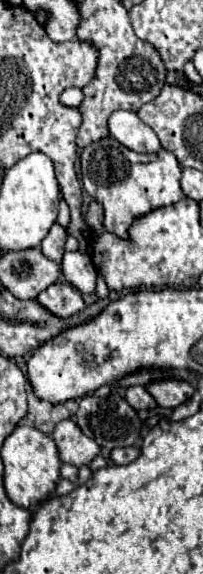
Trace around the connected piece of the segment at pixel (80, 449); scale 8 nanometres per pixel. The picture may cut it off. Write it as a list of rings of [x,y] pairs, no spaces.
[[[63,420],[53,430],[53,440],[59,448],[59,458],[65,464],[83,466],[89,464],[101,448],[95,444],[95,440],[87,438],[73,420]]]

